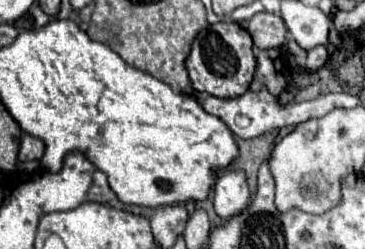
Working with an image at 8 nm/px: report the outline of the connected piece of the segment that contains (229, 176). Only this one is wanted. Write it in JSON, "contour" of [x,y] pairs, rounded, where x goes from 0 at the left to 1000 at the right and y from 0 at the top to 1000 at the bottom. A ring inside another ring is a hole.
{"contour":[[[619,683],[586,747],[586,843],[619,884],[641,876],[679,827],[679,739],[663,683]]]}

